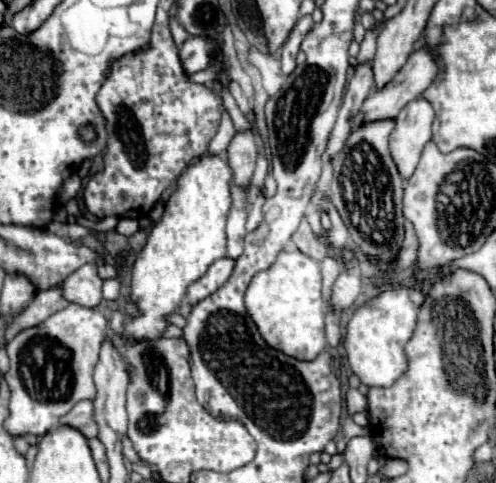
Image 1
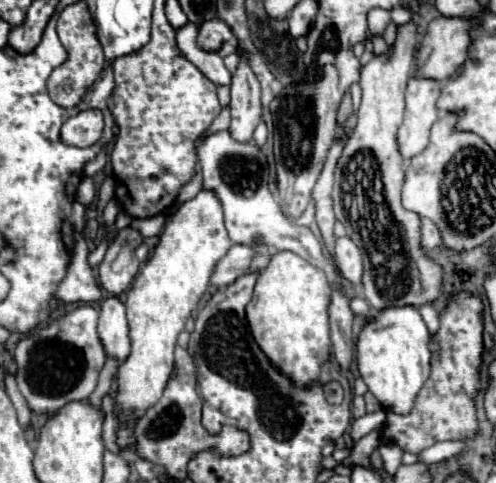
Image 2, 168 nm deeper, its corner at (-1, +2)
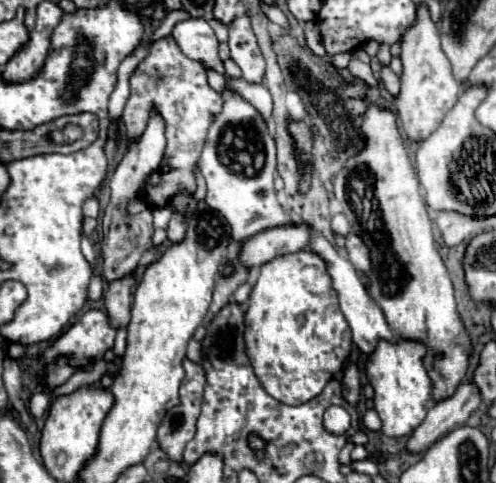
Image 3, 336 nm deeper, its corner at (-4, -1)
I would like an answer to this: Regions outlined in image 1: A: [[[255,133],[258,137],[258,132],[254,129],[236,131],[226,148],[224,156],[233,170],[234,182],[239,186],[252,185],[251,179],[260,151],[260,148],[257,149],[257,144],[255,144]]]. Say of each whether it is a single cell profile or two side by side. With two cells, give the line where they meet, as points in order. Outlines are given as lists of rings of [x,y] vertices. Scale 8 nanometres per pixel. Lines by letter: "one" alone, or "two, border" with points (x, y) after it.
A: one

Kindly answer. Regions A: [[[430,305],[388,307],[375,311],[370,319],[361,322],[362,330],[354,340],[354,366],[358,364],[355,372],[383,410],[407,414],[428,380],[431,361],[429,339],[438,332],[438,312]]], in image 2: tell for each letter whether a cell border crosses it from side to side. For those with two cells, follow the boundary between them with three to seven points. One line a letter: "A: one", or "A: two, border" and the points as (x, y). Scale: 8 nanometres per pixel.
A: two, border (418, 307), (419, 314), (431, 334)

